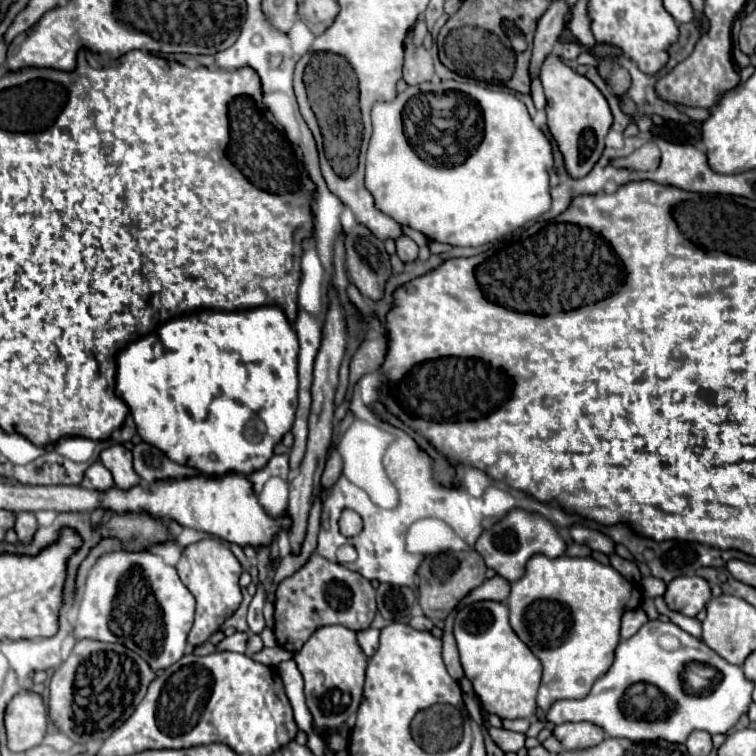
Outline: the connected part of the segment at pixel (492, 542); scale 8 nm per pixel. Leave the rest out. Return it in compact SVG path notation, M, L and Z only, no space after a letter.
M513 510L503 520L493 524L489 530L485 530L479 536L475 550L483 556L483 560L489 568L493 568L505 580L515 582L525 574L525 562L531 556L535 556L535 554L543 554L549 558L563 556L565 554L565 542L559 536L557 528L547 518L543 518L539 514L529 514L525 510Z

